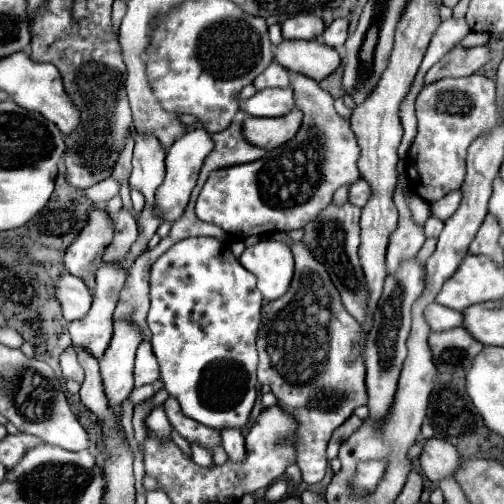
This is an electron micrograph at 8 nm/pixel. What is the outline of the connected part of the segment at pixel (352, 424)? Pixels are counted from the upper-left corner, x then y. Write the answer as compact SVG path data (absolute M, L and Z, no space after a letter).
M352 414L340 428L334 430L334 434L332 434L332 438L330 438L330 444L328 444L328 458L330 458L330 460L338 456L340 444L342 444L344 440L348 440L348 438L360 428L360 424L362 424L362 420Z

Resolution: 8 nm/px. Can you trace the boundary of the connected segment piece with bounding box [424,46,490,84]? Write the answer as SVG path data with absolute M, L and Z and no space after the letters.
M458 46L452 52L448 52L448 56L444 56L444 60L434 64L426 72L424 84L432 84L432 82L448 78L448 76L452 76L452 78L470 76L480 66L484 66L488 60L490 60L490 50L486 46L478 46L478 48L462 48L462 46Z

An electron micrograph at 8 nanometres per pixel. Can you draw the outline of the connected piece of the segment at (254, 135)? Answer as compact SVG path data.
M294 108L286 116L278 116L278 118L254 118L254 116L250 116L242 124L244 126L244 138L248 142L252 142L254 146L274 150L274 148L286 144L288 140L292 140L292 136L296 136L300 122L302 122L302 116L300 116L298 108Z

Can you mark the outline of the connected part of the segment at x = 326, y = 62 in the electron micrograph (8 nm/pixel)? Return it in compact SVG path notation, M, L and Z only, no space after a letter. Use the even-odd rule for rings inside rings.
M284 40L280 46L276 46L274 60L280 62L286 70L302 72L316 82L328 78L342 64L338 50L328 48L316 40Z

